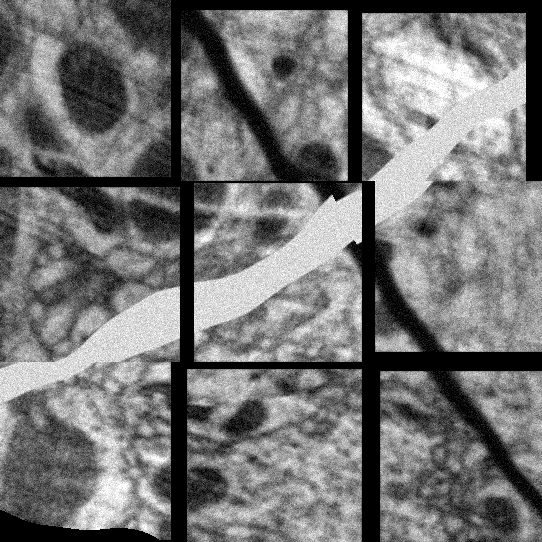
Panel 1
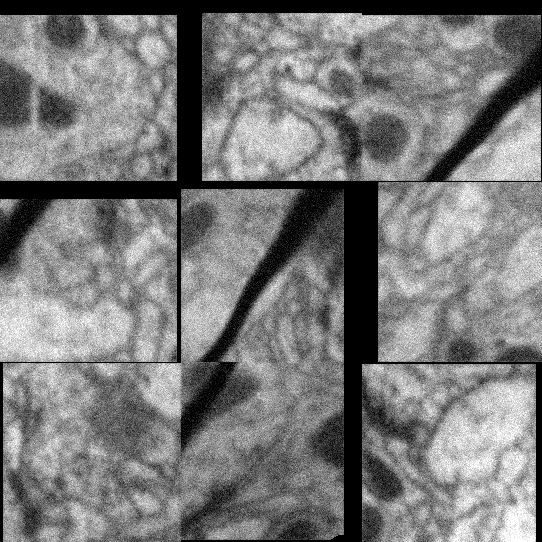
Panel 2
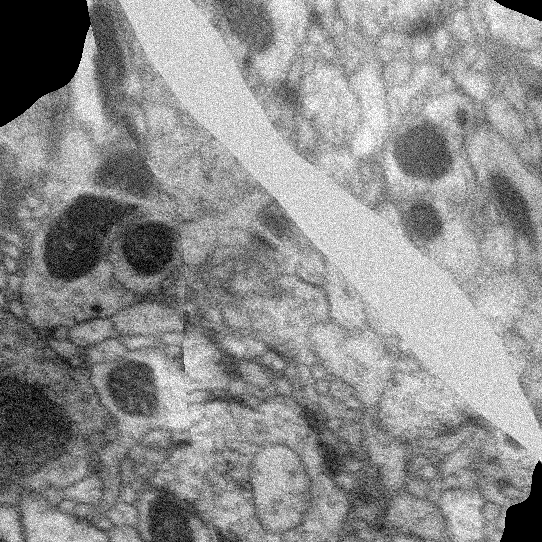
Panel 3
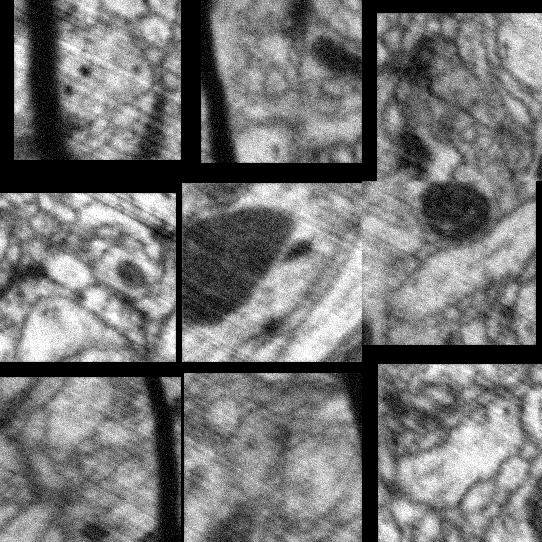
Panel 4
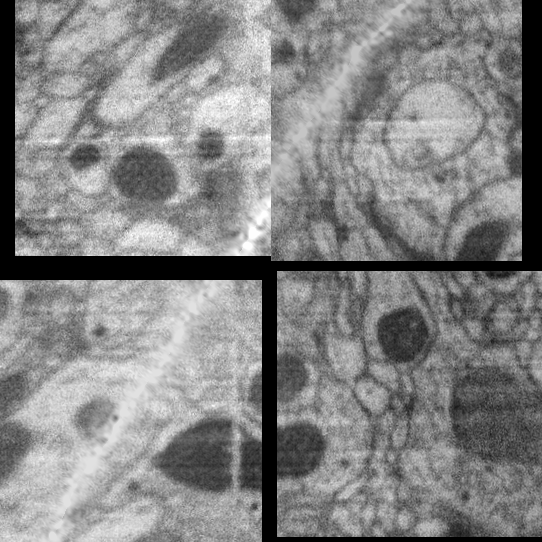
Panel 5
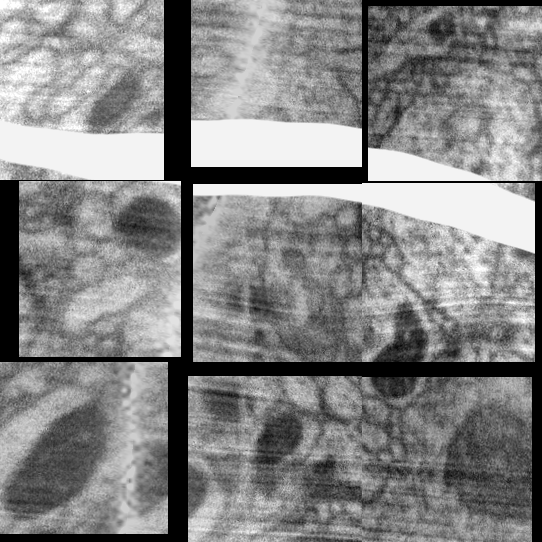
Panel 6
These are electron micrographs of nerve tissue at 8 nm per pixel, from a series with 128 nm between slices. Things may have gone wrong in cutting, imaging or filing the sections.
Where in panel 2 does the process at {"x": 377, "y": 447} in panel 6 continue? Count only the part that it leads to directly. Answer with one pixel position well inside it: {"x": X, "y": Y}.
{"x": 153, "y": 50}

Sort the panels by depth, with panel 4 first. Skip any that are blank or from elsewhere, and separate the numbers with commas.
4, 2, 5, 3, 6, 1

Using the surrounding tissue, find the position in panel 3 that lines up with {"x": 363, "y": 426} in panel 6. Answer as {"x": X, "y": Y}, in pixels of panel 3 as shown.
{"x": 95, "y": 340}

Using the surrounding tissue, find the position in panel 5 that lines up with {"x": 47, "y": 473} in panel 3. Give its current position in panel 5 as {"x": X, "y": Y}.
{"x": 528, "y": 372}

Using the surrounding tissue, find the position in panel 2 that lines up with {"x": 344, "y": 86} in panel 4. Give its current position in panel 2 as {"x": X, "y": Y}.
{"x": 150, "y": 292}

